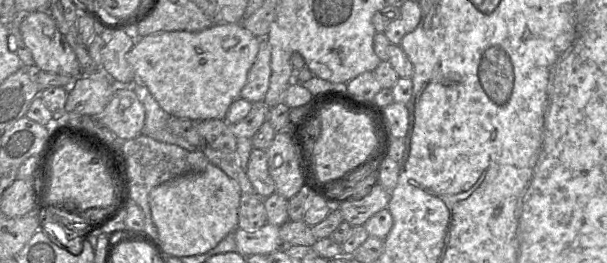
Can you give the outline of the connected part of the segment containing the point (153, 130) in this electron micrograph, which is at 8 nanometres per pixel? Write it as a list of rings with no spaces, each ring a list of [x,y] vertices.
[[[136,82],[131,86],[145,109],[145,123],[142,135],[149,136],[159,142],[174,144],[190,152],[199,148],[182,137],[176,136],[168,129],[168,119],[170,115],[165,112],[148,88],[141,82]]]

